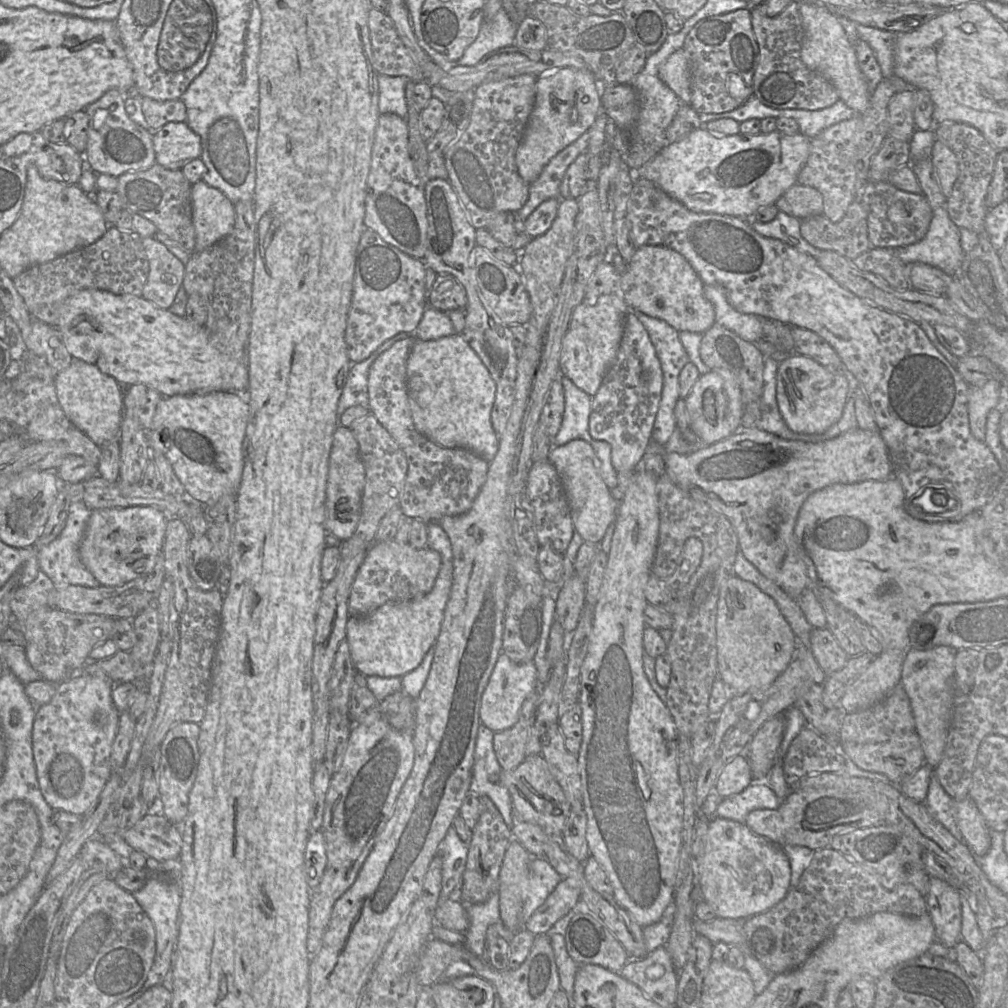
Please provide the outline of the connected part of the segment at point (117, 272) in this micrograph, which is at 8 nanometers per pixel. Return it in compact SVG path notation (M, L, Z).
M109 225L105 234L94 243L62 255L50 262L33 265L13 278L31 316L55 326L63 315L65 302L83 289L100 289L116 295L141 296L149 274L149 261L142 236Z

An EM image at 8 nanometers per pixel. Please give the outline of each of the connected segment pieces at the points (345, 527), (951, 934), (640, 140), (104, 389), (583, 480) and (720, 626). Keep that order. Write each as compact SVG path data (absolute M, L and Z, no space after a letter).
M338 424L333 433L329 456L325 497L326 532L330 532L341 541L349 539L354 534L361 515L364 486L365 467L360 458L358 442L348 427Z
M932 877L929 882L929 891L925 895L927 912L935 927L936 939L948 948L954 947L962 941L962 893L948 885L942 879Z
M688 18L681 31L671 32L659 50L648 55L643 69L633 79L631 85L637 92L639 102L639 114L634 123L627 128L621 129L612 123L610 119L608 120L607 144L621 154L631 170L641 168L666 146L667 129L684 103L658 77L658 70L672 53L684 47L685 38L696 23L697 20L689 20Z
M80 359L72 360L67 369L57 373L53 385L68 419L96 445L102 447L119 436L123 420L123 386L113 377Z
M575 439L562 446L553 447L547 460L554 465L560 476L563 491L572 512L575 532L585 542L598 545L610 524L614 523L619 503L601 477L601 462L594 449L589 443Z
M736 575L728 576L720 586L719 600L717 606L717 619L716 619L716 632L717 632L717 650L718 650L718 679L724 682L732 696L741 696L749 692L761 690L770 685L790 664L795 658L796 654L796 639L790 625L780 612L776 602L767 594L762 592L753 583L745 581Z

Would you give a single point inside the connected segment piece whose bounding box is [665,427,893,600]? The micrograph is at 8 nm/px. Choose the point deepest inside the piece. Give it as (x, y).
(759, 481)

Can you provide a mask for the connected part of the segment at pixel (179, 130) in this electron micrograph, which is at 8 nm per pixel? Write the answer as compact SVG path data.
M169 122L153 133L156 164L180 170L187 162L200 158L200 137L186 122Z

